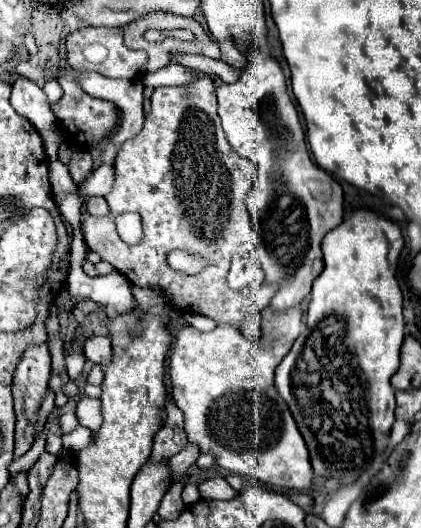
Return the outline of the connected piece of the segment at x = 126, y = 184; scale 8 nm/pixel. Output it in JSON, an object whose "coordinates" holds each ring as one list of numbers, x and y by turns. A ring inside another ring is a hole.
{"coordinates":[[200,77,190,85,182,87,158,87,152,93,152,109,144,119,144,129,128,139,114,163,116,179,112,191,106,195,110,215,106,217,86,217,82,221,82,235,92,253,98,253,102,261,108,261,116,271,128,277,128,281,142,289,160,289,170,305,180,313,196,313,210,317,218,323,230,323,240,327,240,321,248,313,252,299,248,291,228,289,226,275,230,269,230,259,236,247,242,247,242,233,254,233,250,225,250,215,246,209,246,193,252,185,252,173,230,143,220,127,220,117,216,113,216,93,214,83,208,77],[136,211,142,215,144,239,138,245,126,245,116,233,114,217,118,213],[180,249,198,255,208,261,208,267,196,277,184,277,170,271,166,257,170,251]]}

